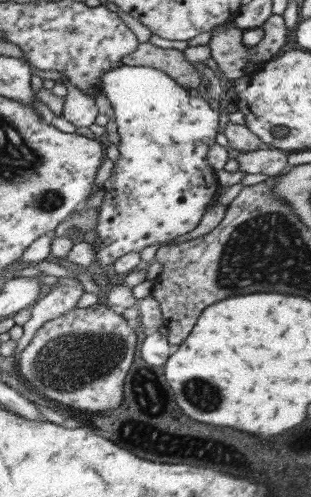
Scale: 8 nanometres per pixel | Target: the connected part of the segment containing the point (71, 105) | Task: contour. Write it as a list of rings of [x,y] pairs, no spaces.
[[[63,76],[58,81],[66,84],[66,88],[68,88],[68,94],[64,96],[66,104],[64,104],[62,117],[76,127],[92,126],[100,114],[98,106],[96,106],[96,101],[94,101],[92,96],[72,85],[66,76]]]

